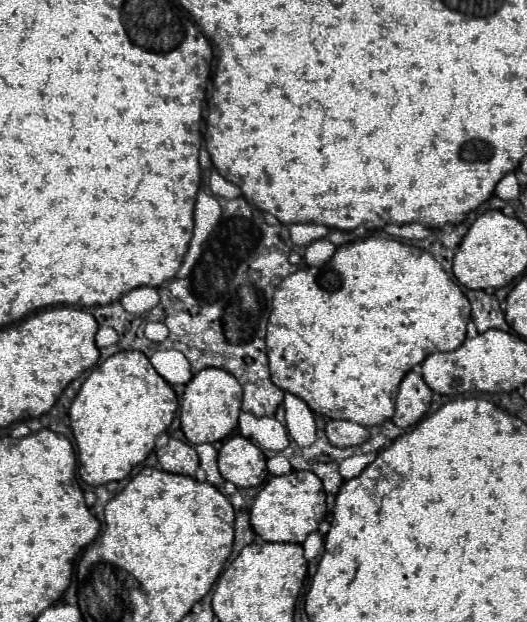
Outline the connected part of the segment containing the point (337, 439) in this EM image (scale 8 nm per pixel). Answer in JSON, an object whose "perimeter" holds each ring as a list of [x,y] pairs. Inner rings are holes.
{"perimeter":[[[329,420],[325,426],[327,438],[335,446],[353,446],[363,444],[371,438],[371,432],[367,426],[351,422],[351,420]]]}

